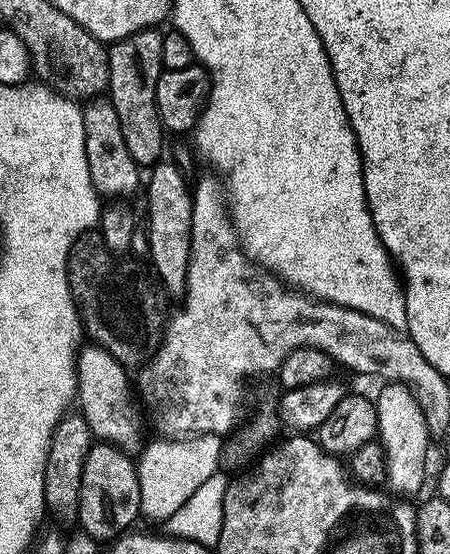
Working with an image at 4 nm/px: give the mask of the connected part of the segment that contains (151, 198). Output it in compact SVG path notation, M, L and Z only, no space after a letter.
M163 161L150 172L151 180L146 180L145 191L147 187L147 228L145 234L148 242L151 243L151 253L149 263L155 266L155 271L159 274L158 282L167 286L166 294L168 296L177 295L183 297L187 289L187 278L189 277L190 259L191 259L191 238L193 237L193 213L194 197L192 184L187 184L187 179L178 171L174 162Z

